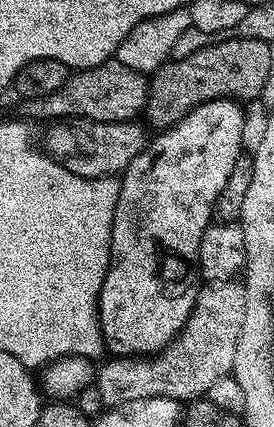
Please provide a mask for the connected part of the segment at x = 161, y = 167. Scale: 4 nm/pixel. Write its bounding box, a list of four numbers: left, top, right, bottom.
[98,99,246,357]

